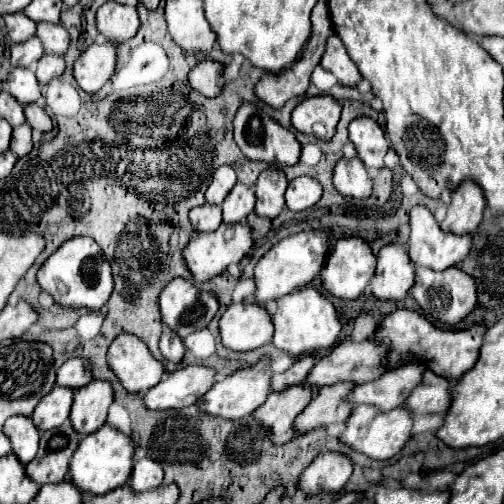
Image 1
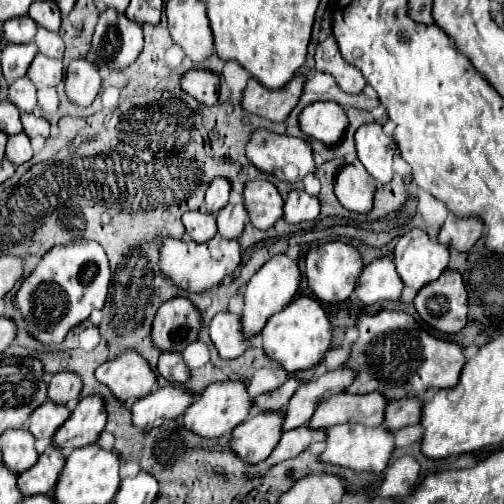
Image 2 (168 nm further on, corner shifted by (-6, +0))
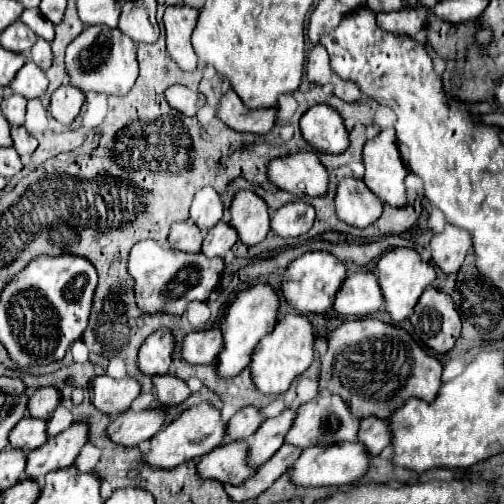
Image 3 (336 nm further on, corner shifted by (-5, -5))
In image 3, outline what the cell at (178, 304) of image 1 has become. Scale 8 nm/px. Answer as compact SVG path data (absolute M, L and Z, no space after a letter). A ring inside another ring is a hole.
M171 329L153 331L139 349L139 369L147 375L163 375L173 363L175 335Z

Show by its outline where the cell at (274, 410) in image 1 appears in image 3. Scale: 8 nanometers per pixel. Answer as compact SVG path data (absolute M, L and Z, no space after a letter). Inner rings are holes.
M233 441L219 445L205 457L201 457L197 471L203 479L219 479L223 483L241 485L253 473L257 473L257 467L249 465L249 443L247 441Z

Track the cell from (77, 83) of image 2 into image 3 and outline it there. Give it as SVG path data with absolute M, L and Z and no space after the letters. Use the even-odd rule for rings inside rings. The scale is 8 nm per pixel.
M67 83L67 85L61 85L53 93L53 97L51 97L51 113L59 123L69 125L79 115L83 103L85 103L85 93L81 93L81 89L77 89L75 85Z

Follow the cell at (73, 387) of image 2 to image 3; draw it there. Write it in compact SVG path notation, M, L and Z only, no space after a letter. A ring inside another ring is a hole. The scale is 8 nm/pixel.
M41 387L29 397L29 415L49 419L55 407L61 403L61 393L55 387Z

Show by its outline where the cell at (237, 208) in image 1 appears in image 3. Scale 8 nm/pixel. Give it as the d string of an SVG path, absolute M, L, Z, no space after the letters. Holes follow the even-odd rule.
M219 221L217 225L213 225L213 229L207 231L201 251L207 257L225 257L225 253L235 245L235 241L237 241L237 231L229 223Z

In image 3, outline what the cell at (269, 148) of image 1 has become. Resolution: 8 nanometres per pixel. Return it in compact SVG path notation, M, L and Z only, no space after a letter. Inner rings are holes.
M313 151L271 159L267 175L271 183L295 197L327 193L327 171Z

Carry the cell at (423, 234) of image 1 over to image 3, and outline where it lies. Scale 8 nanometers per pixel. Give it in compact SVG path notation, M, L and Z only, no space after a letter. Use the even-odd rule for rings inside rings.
M395 247L389 253L385 253L377 263L377 273L379 273L379 285L383 291L383 297L387 301L387 311L391 313L395 323L403 321L405 317L409 317L413 313L413 307L419 301L421 293L437 277L435 265L431 265L429 261L423 261L421 255L409 247Z

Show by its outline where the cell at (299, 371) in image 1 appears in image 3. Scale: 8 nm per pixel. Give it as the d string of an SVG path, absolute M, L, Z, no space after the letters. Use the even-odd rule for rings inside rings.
M249 405L245 409L239 409L233 419L229 421L227 425L227 431L229 431L229 439L231 441L239 441L239 439L249 439L257 429L259 425L263 423L263 411Z

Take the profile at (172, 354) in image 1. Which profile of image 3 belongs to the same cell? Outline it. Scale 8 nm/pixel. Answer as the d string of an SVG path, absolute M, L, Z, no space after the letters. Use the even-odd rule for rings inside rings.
M161 375L161 377L153 377L153 383L157 387L157 397L163 405L179 405L189 397L189 387L183 379L175 377L175 375Z

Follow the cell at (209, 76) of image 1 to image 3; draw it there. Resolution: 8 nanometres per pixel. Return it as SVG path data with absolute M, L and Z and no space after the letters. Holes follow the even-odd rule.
M173 85L165 91L165 97L169 101L169 105L177 111L181 111L183 115L197 115L197 111L205 105L205 97L197 91L191 89L187 85Z

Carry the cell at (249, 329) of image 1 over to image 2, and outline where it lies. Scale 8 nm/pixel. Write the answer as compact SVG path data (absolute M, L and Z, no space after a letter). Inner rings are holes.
M230 312L216 314L210 322L208 334L220 358L238 358L252 344L250 340L242 338L240 320L236 314L230 314Z

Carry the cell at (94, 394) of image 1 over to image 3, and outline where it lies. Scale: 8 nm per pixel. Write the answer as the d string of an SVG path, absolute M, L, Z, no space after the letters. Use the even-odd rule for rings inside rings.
M81 421L71 423L69 429L51 437L45 445L37 447L35 451L29 451L25 475L41 483L49 471L73 465L87 439L89 439L89 429L85 429Z

